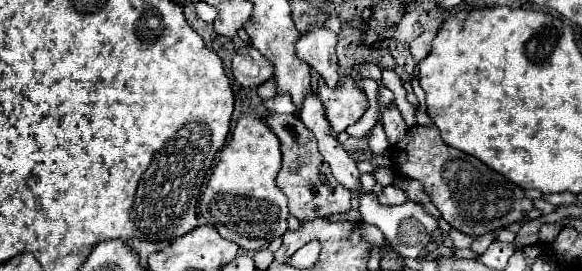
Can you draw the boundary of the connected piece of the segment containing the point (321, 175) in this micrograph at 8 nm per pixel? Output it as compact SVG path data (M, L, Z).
M269 115L267 125L281 141L283 167L277 175L277 187L289 199L289 211L299 221L313 221L331 213L345 213L351 209L351 191L345 189L331 173L329 163L321 157L313 133L301 123L297 115Z

